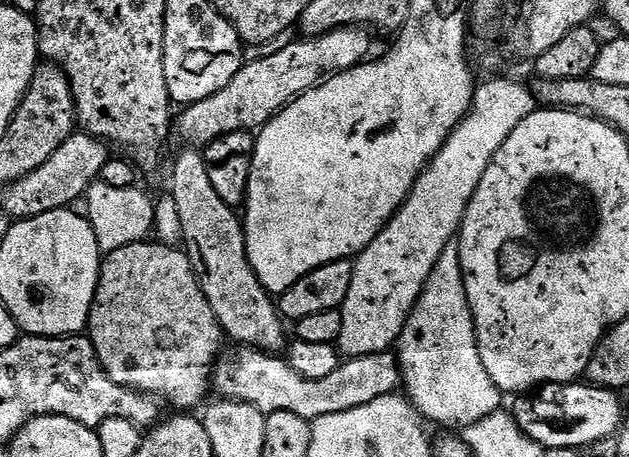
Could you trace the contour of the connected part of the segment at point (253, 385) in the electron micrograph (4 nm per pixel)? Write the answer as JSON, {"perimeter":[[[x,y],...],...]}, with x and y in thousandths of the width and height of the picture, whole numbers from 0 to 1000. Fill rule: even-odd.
{"perimeter":[[[382,757],[374,766],[370,779],[358,777],[340,807],[342,856],[345,849],[358,875],[383,875],[421,906],[459,902],[499,921],[518,915],[518,906],[544,906],[601,880],[601,871],[625,864],[639,840],[636,781],[623,766],[548,786],[537,810],[518,818],[518,827],[486,827],[474,818],[456,786],[415,770],[410,761]]]}

